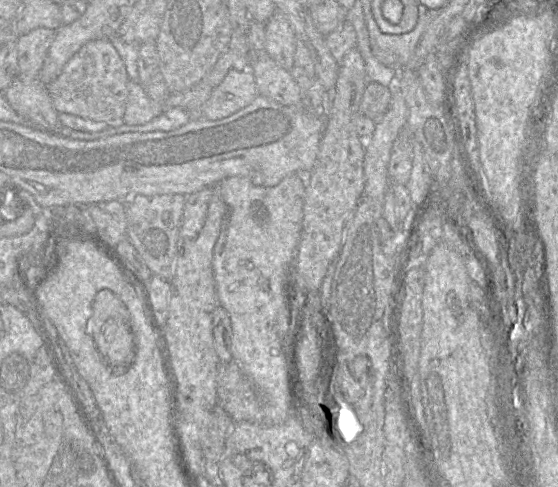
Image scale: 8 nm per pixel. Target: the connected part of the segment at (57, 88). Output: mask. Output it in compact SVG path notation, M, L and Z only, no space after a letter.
M99 39L82 46L47 88L58 113L68 113L118 127L125 124L123 117L129 80L125 64L111 41Z

